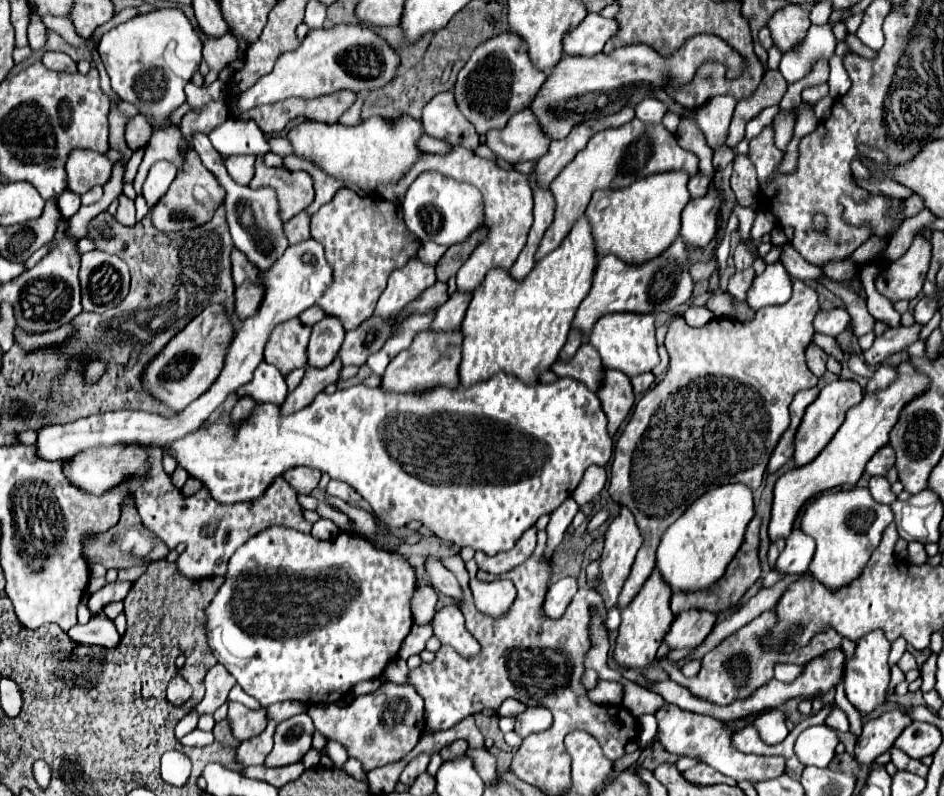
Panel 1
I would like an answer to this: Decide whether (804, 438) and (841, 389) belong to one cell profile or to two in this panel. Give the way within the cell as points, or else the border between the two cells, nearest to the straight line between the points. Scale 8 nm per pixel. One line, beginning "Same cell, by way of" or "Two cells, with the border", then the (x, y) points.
Same cell, by way of (809, 420)

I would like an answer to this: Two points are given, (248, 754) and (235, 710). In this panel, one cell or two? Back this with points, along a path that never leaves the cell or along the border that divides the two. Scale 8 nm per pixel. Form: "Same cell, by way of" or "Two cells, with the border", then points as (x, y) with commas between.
Two cells, with the border (241, 741), (250, 740), (251, 738), (257, 737), (259, 736), (259, 734), (262, 734), (266, 730), (268, 719)

